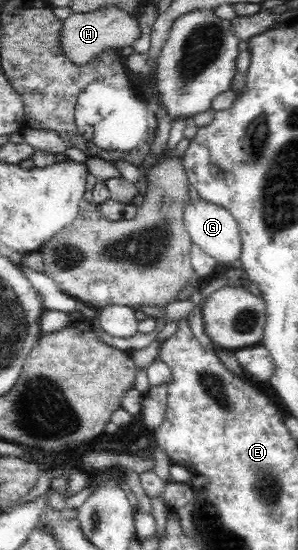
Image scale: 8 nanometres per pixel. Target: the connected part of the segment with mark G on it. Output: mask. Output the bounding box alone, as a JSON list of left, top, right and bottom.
[183,200,242,265]

